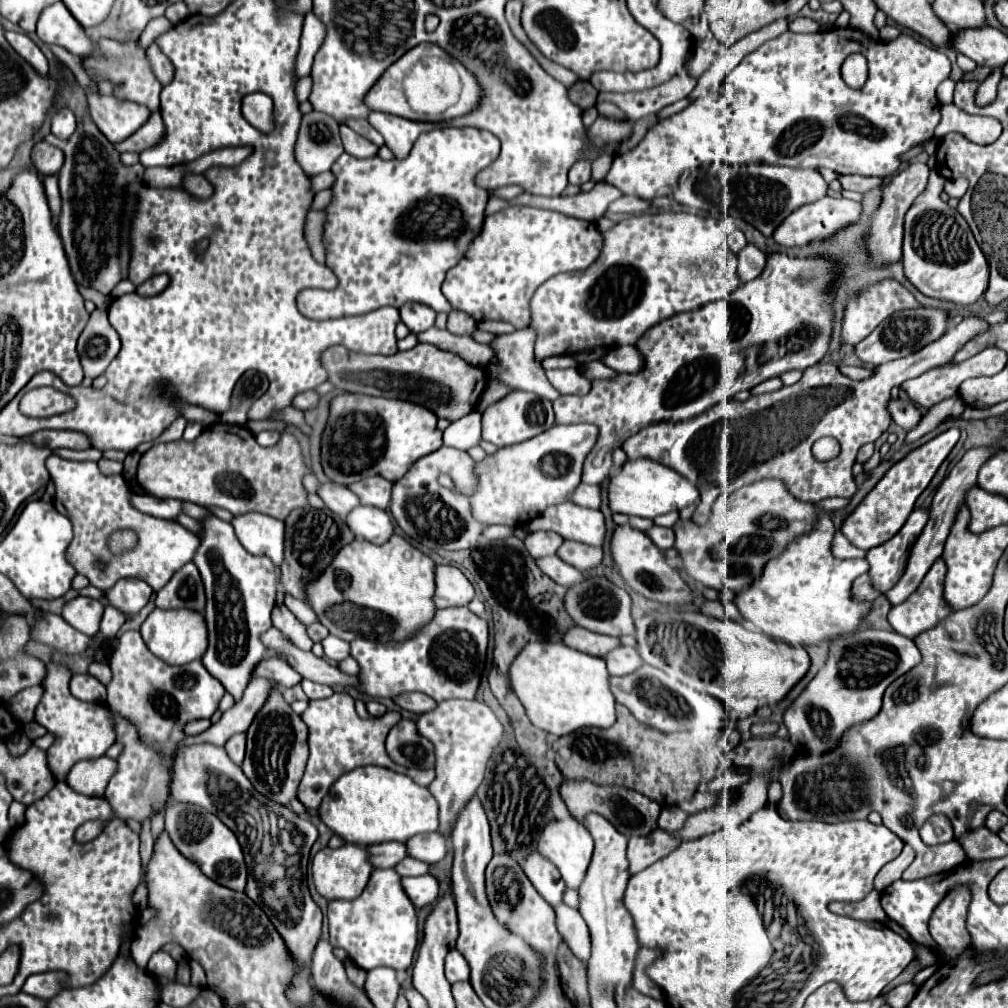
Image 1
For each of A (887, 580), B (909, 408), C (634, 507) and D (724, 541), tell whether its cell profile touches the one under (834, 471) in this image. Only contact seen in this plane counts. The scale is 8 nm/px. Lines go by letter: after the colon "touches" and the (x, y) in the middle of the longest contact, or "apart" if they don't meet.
A: apart
B: touches (887, 410)
C: touches (673, 470)
D: touches (783, 484)

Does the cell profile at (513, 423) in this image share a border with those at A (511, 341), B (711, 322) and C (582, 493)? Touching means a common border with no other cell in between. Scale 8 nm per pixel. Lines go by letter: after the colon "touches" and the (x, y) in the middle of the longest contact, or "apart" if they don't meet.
A: touches (534, 393)
B: touches (553, 412)
C: apart

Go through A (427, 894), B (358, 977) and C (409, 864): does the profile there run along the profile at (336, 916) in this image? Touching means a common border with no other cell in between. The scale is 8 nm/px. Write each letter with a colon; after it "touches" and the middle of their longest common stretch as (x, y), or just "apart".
A: touches (407, 894)
B: touches (357, 965)
C: touches (396, 872)

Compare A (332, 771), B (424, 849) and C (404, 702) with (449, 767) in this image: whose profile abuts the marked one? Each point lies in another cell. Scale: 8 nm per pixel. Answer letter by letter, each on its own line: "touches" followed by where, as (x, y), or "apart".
A: touches (433, 779)
B: touches (443, 835)
C: touches (427, 711)

